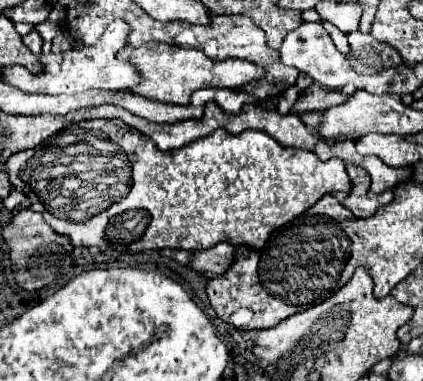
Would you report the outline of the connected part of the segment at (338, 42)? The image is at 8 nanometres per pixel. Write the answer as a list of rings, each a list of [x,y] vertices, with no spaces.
[[[323,23],[323,27],[325,27],[325,29],[327,29],[327,33],[331,35],[331,39],[333,39],[335,47],[337,47],[345,57],[349,57],[349,55],[351,55],[351,49],[349,49],[347,35],[345,35],[345,33],[341,33],[341,31],[337,31],[337,29],[335,29],[335,27],[331,27],[329,23]]]

